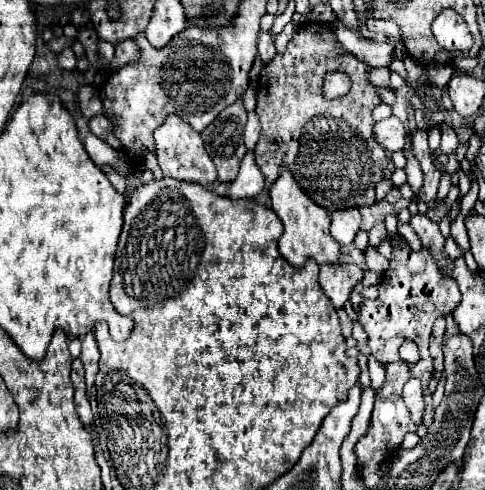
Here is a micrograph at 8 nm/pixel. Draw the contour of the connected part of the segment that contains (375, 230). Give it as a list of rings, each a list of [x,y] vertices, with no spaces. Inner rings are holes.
[[[383,222],[376,223],[369,231],[369,245],[378,248],[378,246],[386,240],[387,231]]]

